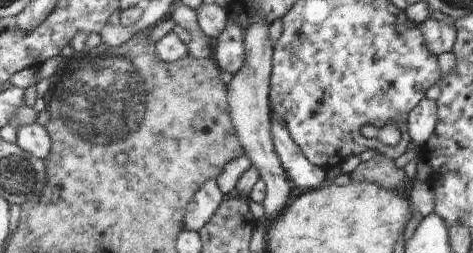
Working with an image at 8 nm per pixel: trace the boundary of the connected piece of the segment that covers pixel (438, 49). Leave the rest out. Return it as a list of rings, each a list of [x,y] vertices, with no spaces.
[[[429,16],[418,26],[431,53],[438,56],[440,53],[451,52],[457,38],[457,30],[451,22]]]

